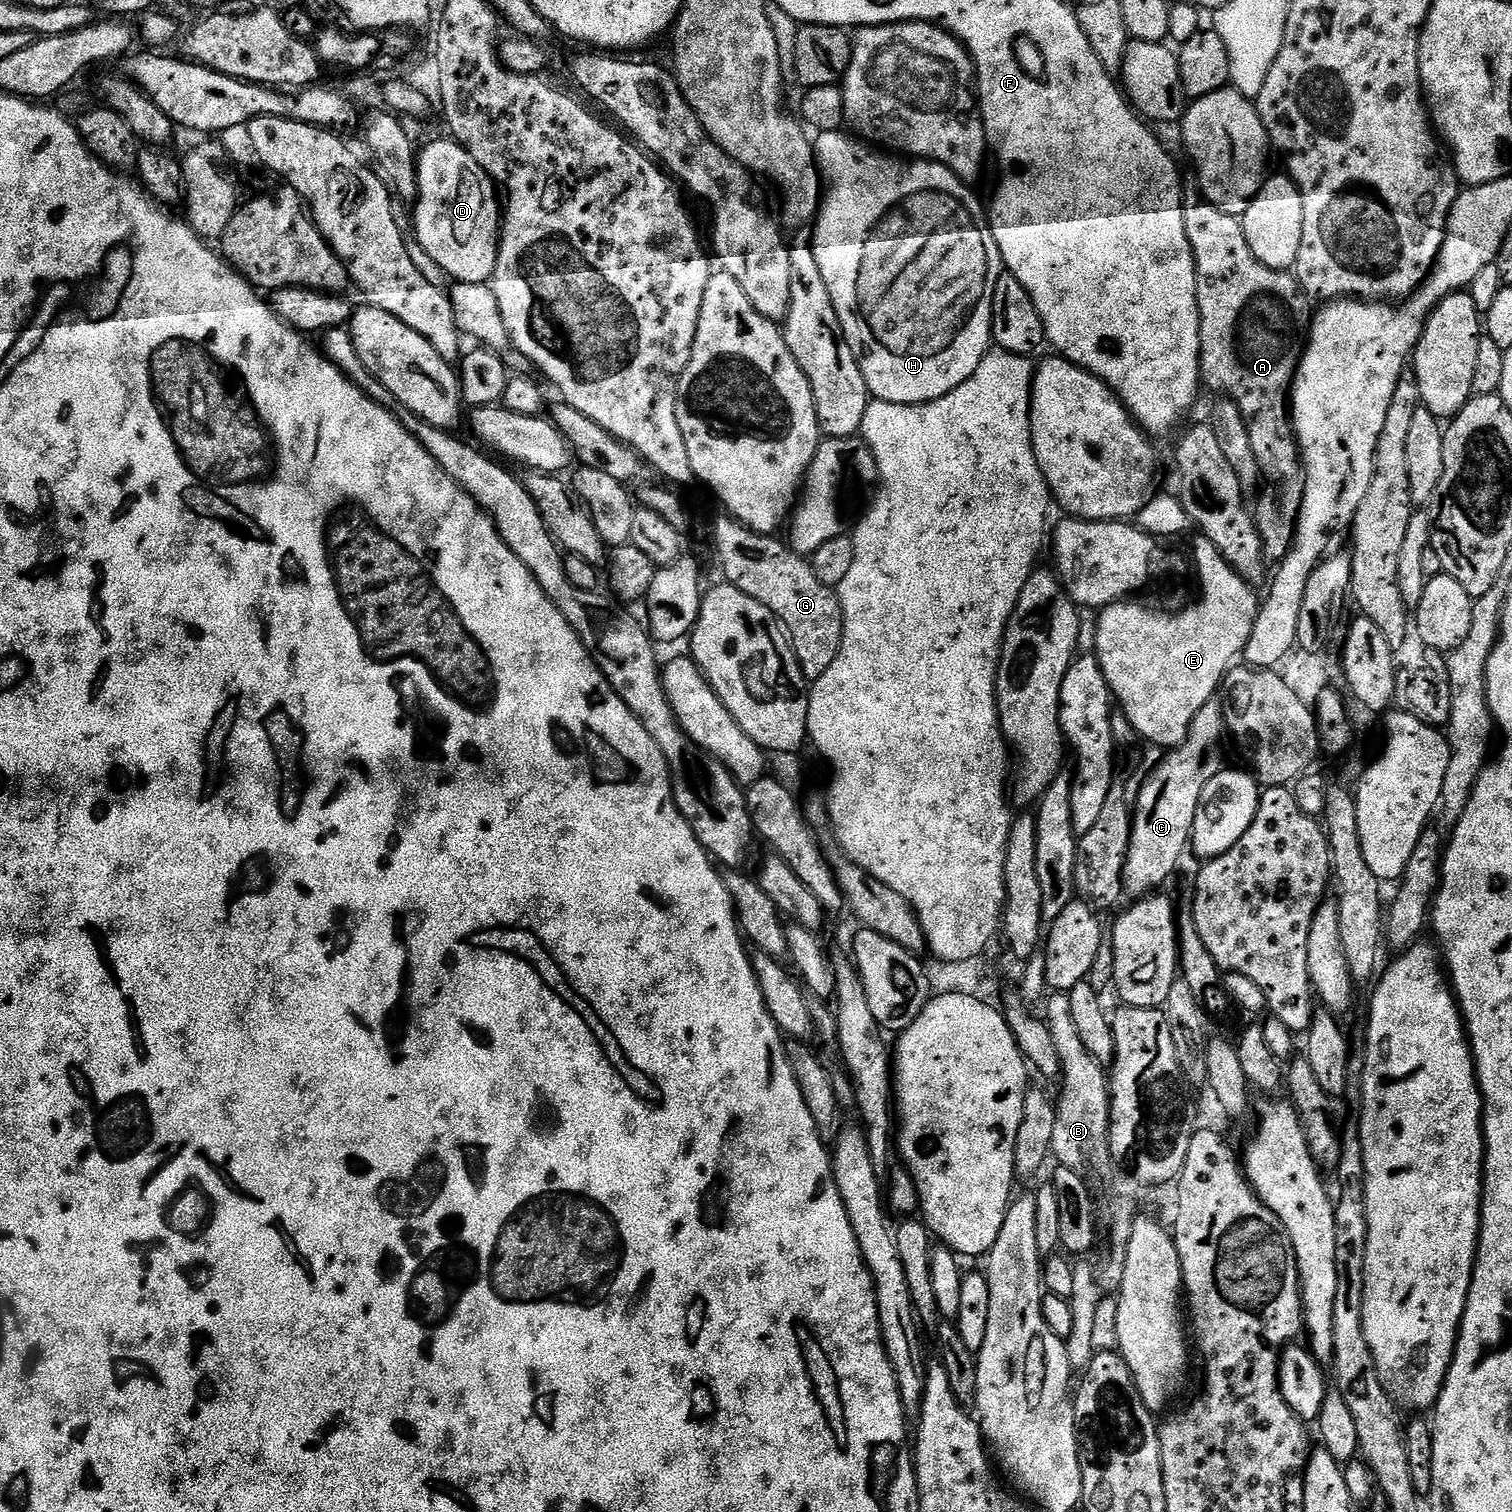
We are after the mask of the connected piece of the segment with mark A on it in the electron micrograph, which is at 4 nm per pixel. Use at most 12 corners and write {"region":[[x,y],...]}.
{"region":[[1184,189],[1200,378],[1242,412],[1265,557],[1296,539],[1290,393],[1313,301]]}

